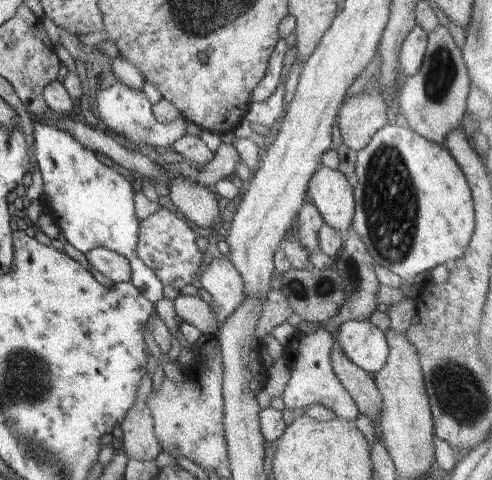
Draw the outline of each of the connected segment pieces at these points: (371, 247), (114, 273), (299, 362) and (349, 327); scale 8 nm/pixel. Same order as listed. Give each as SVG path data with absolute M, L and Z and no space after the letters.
M388 123L374 133L366 148L357 152L355 172L356 180L353 181L353 192L356 204L351 228L358 234L358 238L364 242L364 246L368 248L368 252L370 252L370 256L374 259L376 265L380 265L390 270L390 272L394 272L406 284L415 284L414 278L419 273L429 272L429 270L440 264L449 265L449 263L460 260L464 256L465 250L470 244L472 234L474 234L474 228L476 228L473 198L462 169L444 146L438 146L438 144L422 138L422 136L416 134L410 127L403 128Z
M94 248L86 255L86 260L90 262L100 274L110 278L113 283L129 282L132 280L132 268L130 262L117 252L112 252L107 248Z
M320 325L312 334L304 335L298 331L298 334L286 345L285 352L288 358L286 366L290 368L290 380L281 399L285 407L296 414L304 415L308 406L319 404L332 410L336 417L355 422L360 414L357 404L338 380L338 376L334 374L332 362L330 362L330 350L334 341L332 334Z
M344 321L336 332L336 340L342 352L368 374L384 368L388 360L389 346L385 333L370 321Z

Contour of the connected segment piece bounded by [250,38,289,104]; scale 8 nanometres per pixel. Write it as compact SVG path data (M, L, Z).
M279 38L274 52L270 55L269 66L266 74L262 80L254 87L250 94L250 104L258 104L259 102L266 102L278 85L280 84L280 74L282 73L282 62L286 51L288 50L284 38Z

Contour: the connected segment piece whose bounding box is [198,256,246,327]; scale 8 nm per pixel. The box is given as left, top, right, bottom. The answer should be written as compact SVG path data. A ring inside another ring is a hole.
M226 256L212 259L198 280L198 285L212 296L214 316L220 327L246 298L242 276Z

